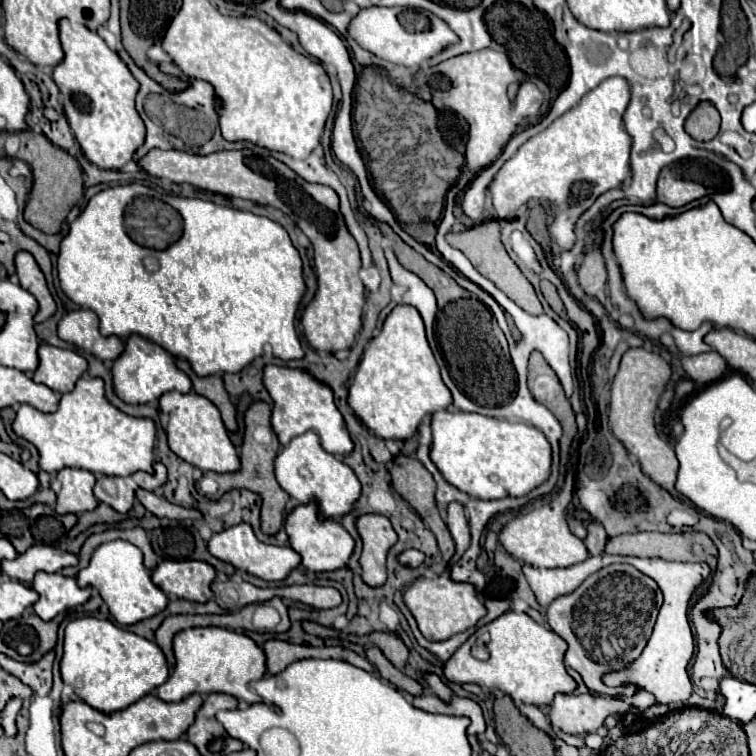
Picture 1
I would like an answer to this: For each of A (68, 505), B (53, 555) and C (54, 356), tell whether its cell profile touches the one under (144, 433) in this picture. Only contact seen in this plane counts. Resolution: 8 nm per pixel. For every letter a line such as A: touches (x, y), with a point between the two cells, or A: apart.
A: touches (78, 468)
B: apart
C: touches (74, 385)

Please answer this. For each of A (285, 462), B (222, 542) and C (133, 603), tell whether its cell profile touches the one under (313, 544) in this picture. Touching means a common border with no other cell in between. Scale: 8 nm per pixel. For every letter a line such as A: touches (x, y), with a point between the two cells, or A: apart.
A: touches (318, 511)
B: touches (296, 552)
C: apart

